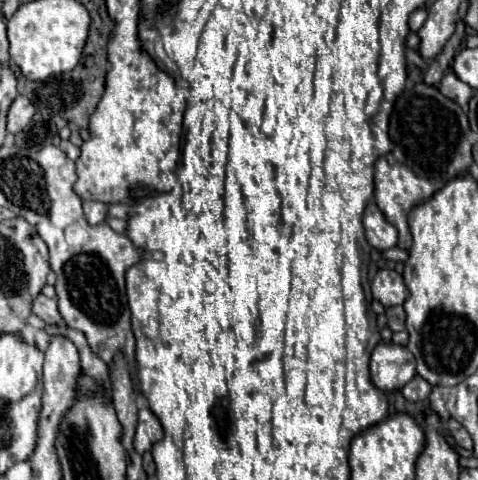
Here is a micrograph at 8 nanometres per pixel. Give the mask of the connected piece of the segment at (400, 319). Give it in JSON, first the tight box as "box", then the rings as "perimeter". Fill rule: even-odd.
{"box":[386,305,404,333],"perimeter":[[[394,305],[386,309],[386,317],[388,317],[388,327],[396,333],[404,329],[404,309],[402,305]]]}

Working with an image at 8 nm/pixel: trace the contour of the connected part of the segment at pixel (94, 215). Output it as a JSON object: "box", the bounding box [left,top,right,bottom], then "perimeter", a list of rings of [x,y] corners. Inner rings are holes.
{"box":[84,201,108,225],"perimeter":[[[86,201],[84,203],[84,215],[86,215],[86,221],[90,225],[100,225],[100,223],[106,223],[108,207],[100,201]]]}

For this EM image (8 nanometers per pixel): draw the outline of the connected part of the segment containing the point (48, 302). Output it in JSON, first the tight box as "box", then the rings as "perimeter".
{"box":[32,293,64,325],"perimeter":[[[40,293],[40,297],[34,301],[32,313],[38,315],[40,319],[44,319],[44,321],[52,321],[52,323],[56,323],[56,325],[62,325],[62,321],[64,321],[62,315],[60,315],[60,311],[58,311],[58,307],[56,307],[56,301],[54,301],[54,299],[48,299],[48,297],[42,295],[42,293]]]}

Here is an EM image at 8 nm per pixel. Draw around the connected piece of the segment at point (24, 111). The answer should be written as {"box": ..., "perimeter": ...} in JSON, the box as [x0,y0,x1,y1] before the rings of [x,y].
{"box":[8,97,34,133],"perimeter":[[[16,97],[8,111],[8,133],[20,133],[34,117],[34,105],[26,97]]]}

